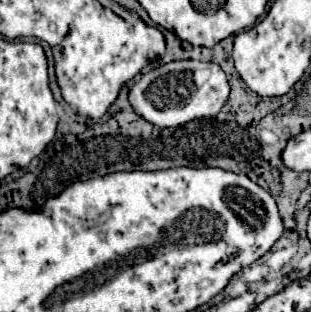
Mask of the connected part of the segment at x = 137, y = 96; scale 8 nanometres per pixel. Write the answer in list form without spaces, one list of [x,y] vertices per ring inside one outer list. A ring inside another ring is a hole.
[[[179,60],[163,64],[147,74],[141,74],[133,86],[129,88],[129,104],[135,114],[155,126],[181,126],[195,118],[211,118],[215,116],[229,96],[229,82],[225,72],[211,62],[199,60]],[[149,90],[149,100],[147,100]]]

